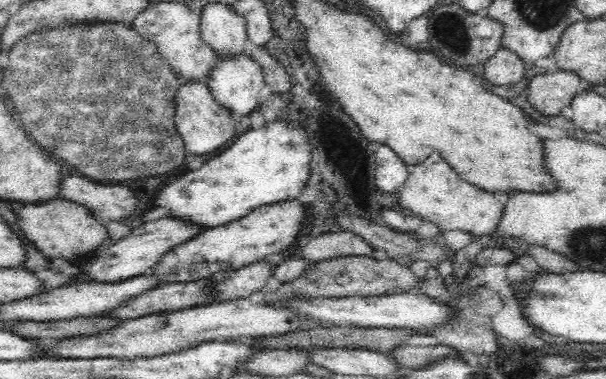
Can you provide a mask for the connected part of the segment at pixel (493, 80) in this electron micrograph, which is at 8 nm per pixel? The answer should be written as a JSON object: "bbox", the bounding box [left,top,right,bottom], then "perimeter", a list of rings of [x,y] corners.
{"bbox":[483,48,527,87],"perimeter":[[[500,48],[483,65],[483,76],[490,85],[509,87],[516,85],[524,77],[527,65],[514,53],[506,48]]]}

